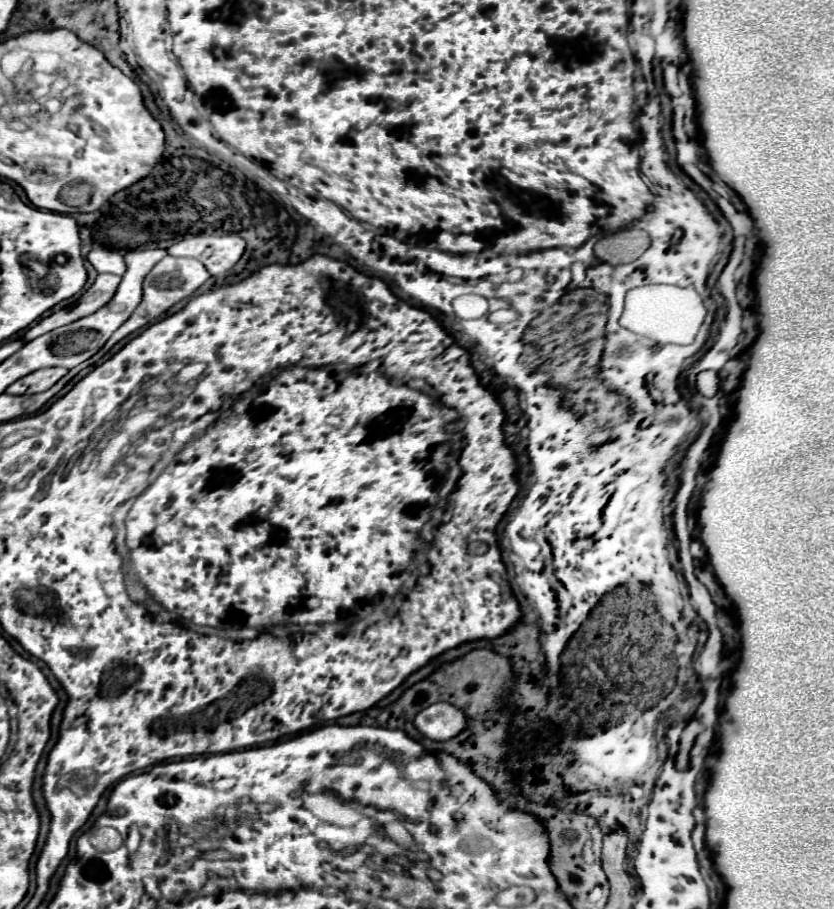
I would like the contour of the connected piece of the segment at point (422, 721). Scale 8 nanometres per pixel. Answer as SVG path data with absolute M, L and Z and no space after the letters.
M435 703L419 711L413 719L415 729L431 741L447 741L467 727L465 715L451 703Z

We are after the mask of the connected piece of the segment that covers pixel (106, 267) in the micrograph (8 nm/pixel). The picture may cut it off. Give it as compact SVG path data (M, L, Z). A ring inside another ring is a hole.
M95 249L87 255L87 261L97 269L97 273L113 273L113 275L123 275L125 273L123 255L117 253L117 251Z

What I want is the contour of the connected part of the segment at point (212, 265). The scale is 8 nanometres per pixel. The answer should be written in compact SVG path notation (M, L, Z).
M195 235L167 249L167 253L175 257L199 259L213 277L227 273L241 259L243 251L245 241L237 235Z

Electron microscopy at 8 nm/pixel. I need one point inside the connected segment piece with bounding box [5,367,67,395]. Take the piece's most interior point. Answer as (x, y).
(44, 379)

